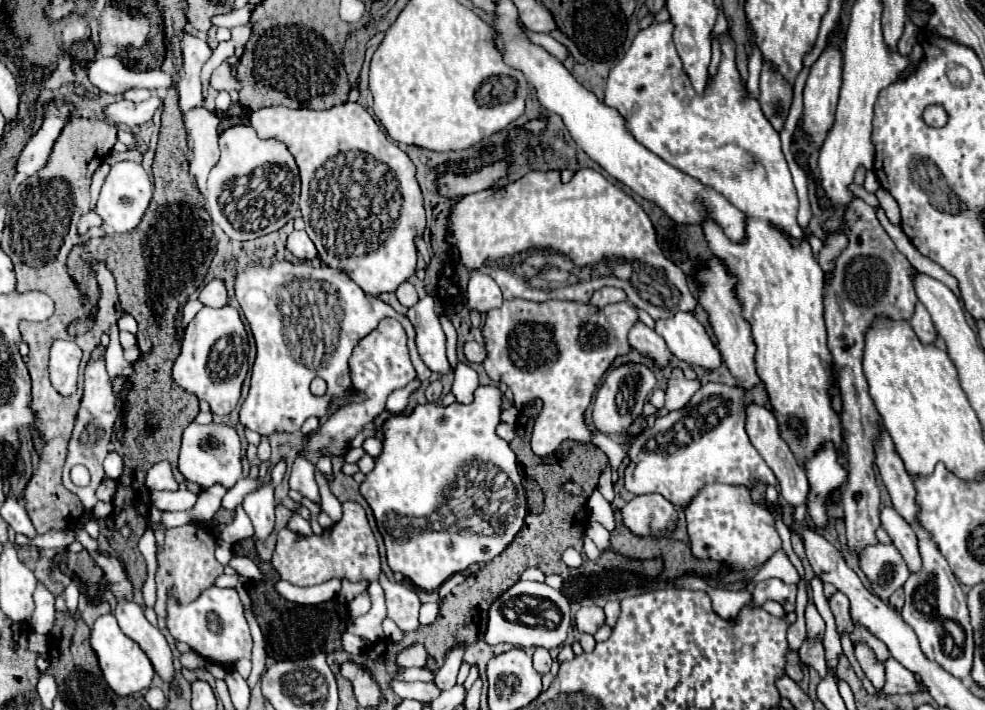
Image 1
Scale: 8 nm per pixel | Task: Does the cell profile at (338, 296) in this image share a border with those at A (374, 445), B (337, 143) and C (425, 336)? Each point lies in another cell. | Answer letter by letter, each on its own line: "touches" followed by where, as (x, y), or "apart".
A: apart
B: touches (350, 278)
C: touches (416, 345)

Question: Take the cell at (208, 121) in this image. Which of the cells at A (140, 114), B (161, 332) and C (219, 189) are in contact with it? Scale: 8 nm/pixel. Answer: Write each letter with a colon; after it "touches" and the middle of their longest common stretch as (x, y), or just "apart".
A: apart
B: touches (189, 156)
C: touches (216, 161)

